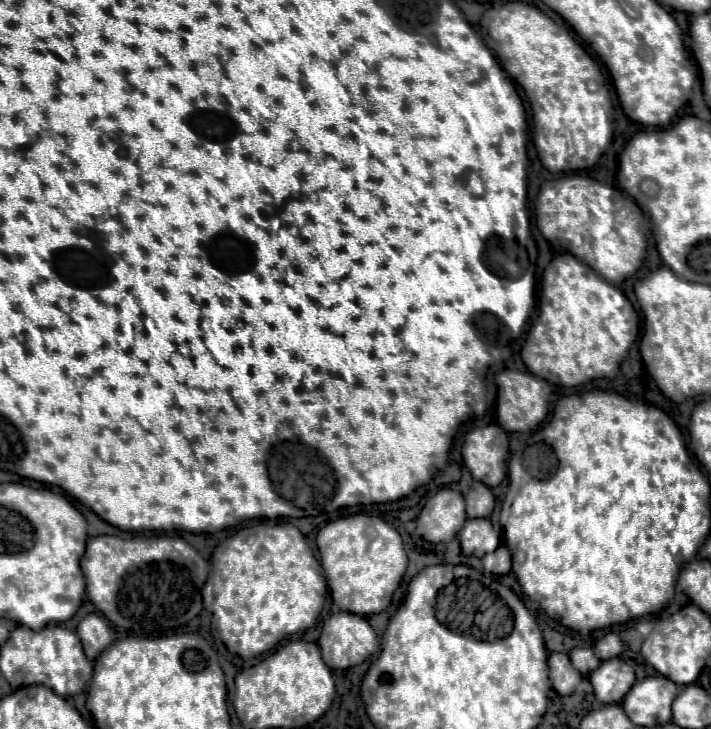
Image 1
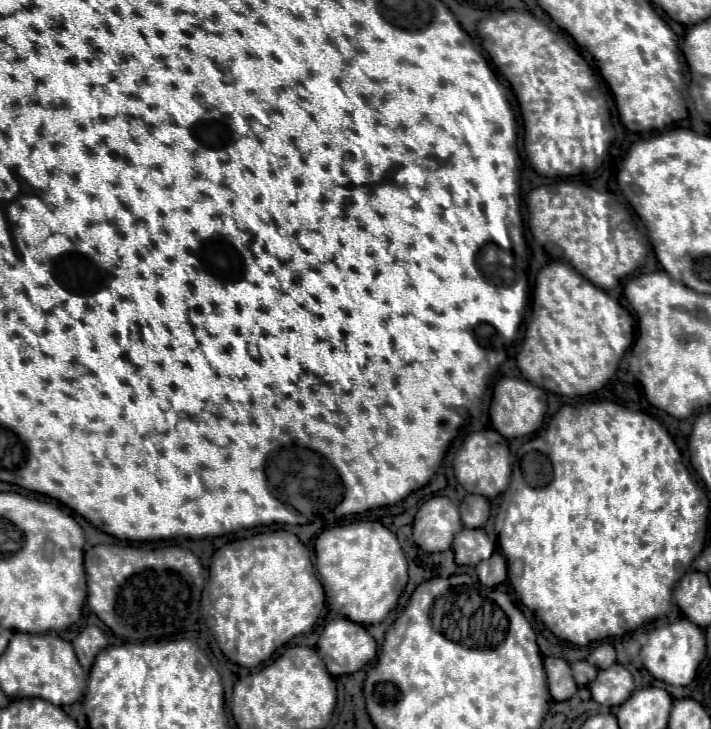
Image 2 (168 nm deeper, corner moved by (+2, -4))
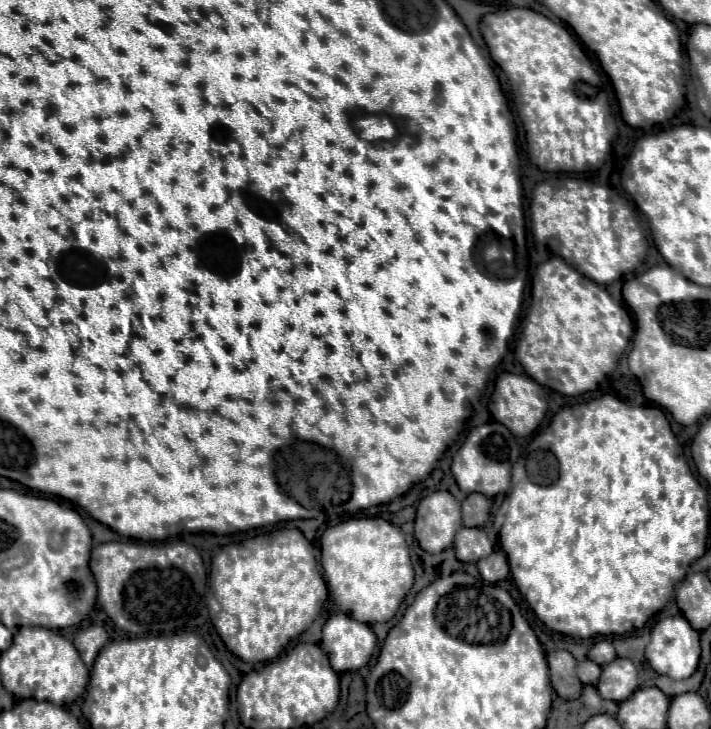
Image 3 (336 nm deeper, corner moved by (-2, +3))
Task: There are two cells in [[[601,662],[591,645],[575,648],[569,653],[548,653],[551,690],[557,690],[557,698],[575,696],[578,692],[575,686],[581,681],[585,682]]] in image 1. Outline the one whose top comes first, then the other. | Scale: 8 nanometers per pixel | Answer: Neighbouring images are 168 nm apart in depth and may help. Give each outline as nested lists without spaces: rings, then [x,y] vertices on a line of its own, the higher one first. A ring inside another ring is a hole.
[[[591,645],[570,650],[568,656],[573,667],[581,672],[582,676],[586,679],[602,662],[597,658],[597,655],[594,654]]]
[[[548,653],[549,679],[552,684],[551,690],[557,690],[557,698],[571,698],[578,692],[575,686],[579,682],[585,682],[584,678],[570,662],[568,653]]]

